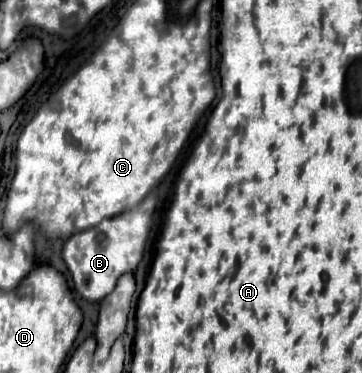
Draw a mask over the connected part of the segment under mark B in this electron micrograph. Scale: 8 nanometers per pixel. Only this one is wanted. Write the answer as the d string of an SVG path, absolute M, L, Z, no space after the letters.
M151 190L139 204L135 204L135 208L129 208L119 216L111 216L103 220L99 226L95 226L95 230L75 234L71 236L69 244L63 244L61 256L73 276L73 286L79 296L91 302L99 302L115 288L115 282L121 274L133 272L137 268L137 264L143 258L143 248L151 230L155 202L157 190Z

